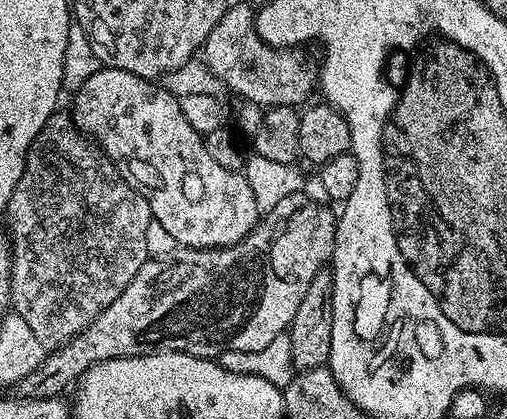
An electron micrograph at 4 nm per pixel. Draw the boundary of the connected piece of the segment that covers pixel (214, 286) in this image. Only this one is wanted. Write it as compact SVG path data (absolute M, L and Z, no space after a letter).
M298 193L283 197L283 201L279 201L279 205L275 205L270 211L264 212L263 218L253 228L253 232L240 239L237 243L231 244L230 247L178 249L168 259L150 259L148 263L143 264L139 269L139 273L135 273L131 285L127 285L127 289L123 289L123 293L119 293L119 297L115 297L115 301L111 301L111 305L107 305L107 309L103 309L103 313L99 313L99 317L95 317L95 321L91 321L91 325L87 325L87 329L79 332L70 343L65 343L58 347L57 350L46 354L41 363L41 368L29 375L19 385L20 394L30 399L51 399L60 396L63 393L61 391L69 386L69 388L72 388L80 380L88 367L94 367L95 364L108 359L126 359L132 355L162 355L165 351L178 351L179 353L194 355L200 359L216 360L219 355L229 350L255 353L257 350L265 349L279 334L288 332L291 321L295 317L299 305L303 302L303 296L307 294L307 288L311 286L311 281L315 281L315 273L322 271L326 264L332 260L336 231L337 224L334 212L332 215L323 204L308 199L305 193Z

